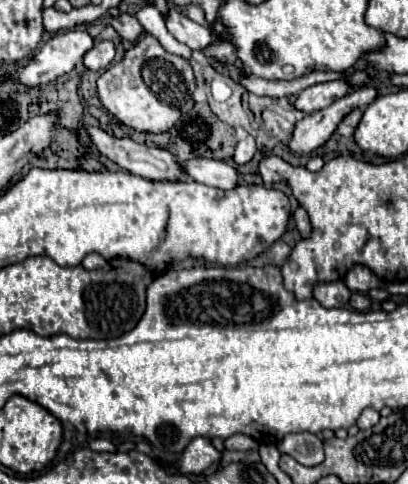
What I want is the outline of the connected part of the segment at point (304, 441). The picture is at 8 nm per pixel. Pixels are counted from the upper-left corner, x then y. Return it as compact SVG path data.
M300 432L300 434L288 434L280 444L278 450L284 454L290 454L294 460L298 460L304 466L314 466L324 460L324 450L322 450L322 438L310 432Z

